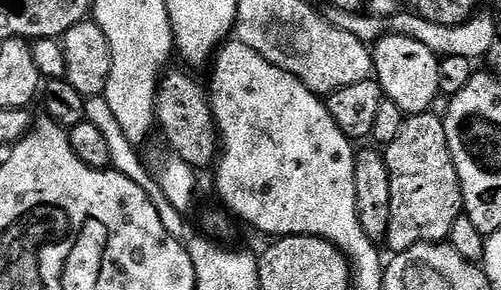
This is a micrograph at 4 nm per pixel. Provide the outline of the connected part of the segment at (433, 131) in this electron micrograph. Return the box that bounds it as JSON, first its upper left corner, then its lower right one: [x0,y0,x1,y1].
[383,112,464,255]

